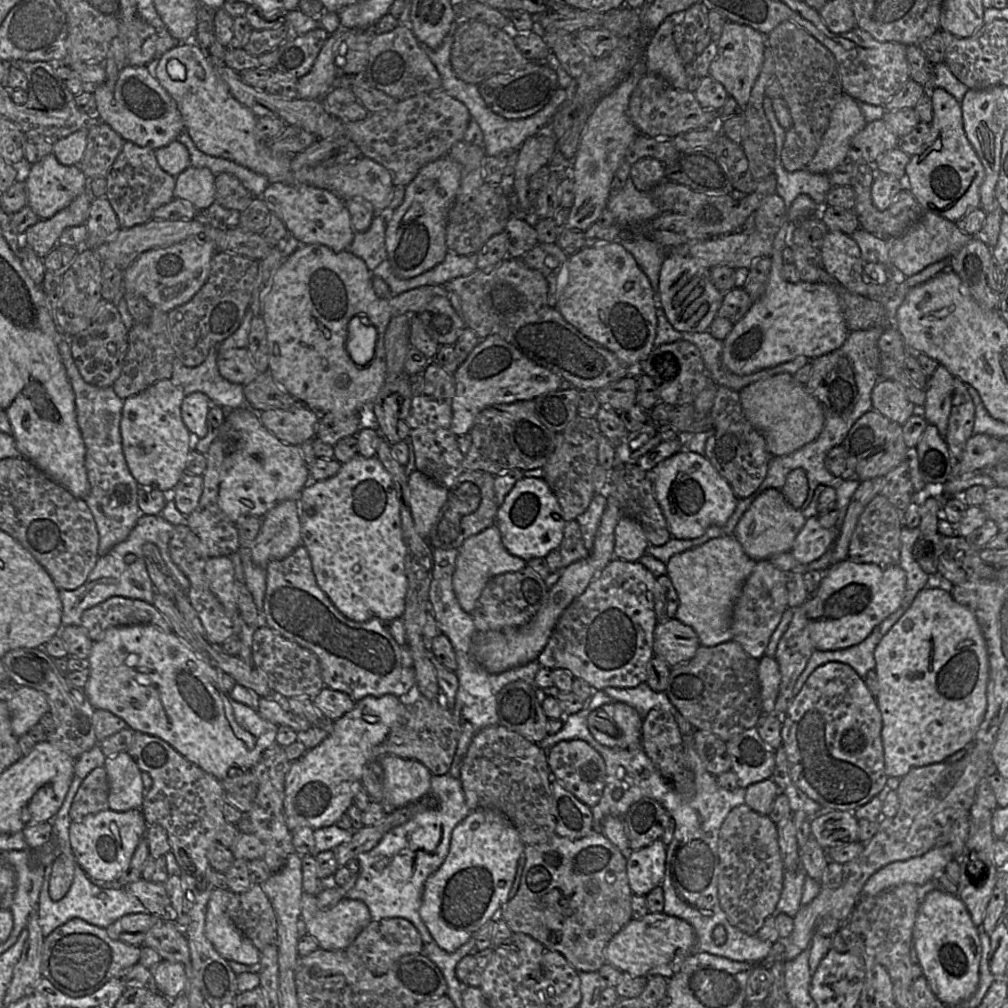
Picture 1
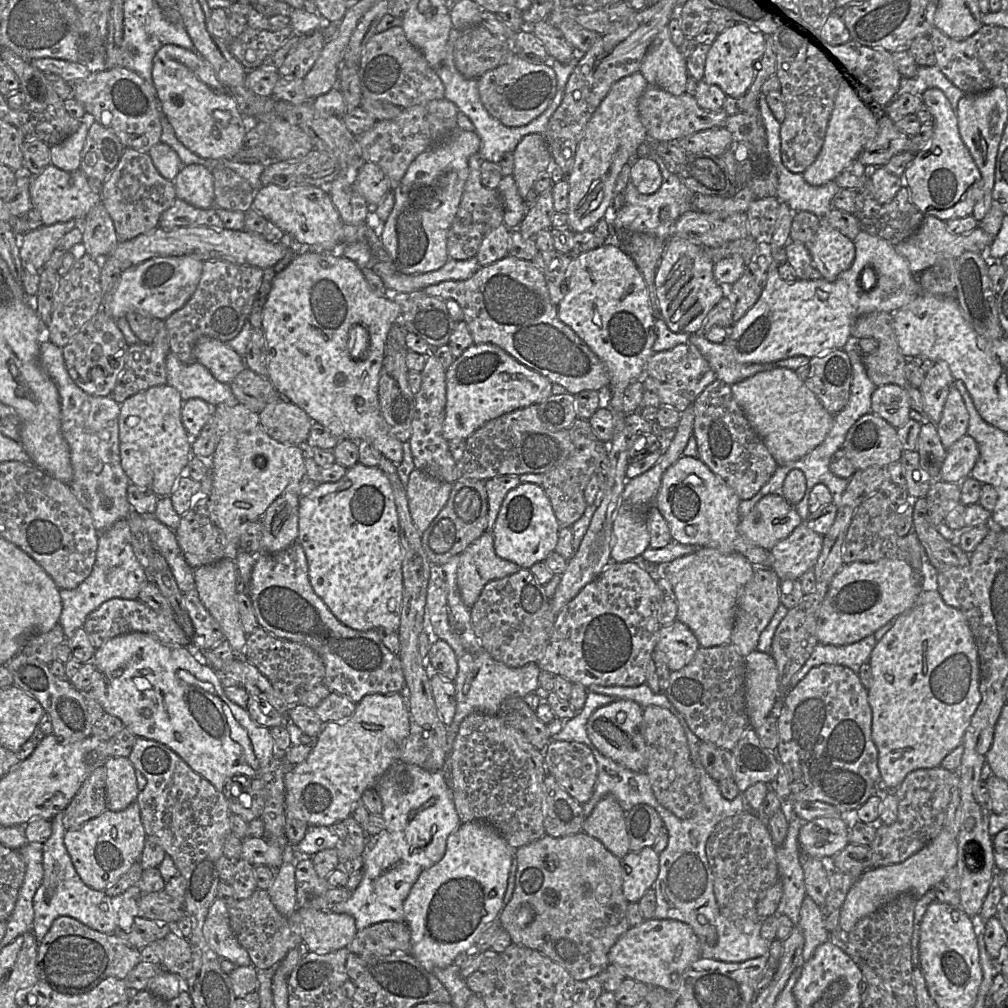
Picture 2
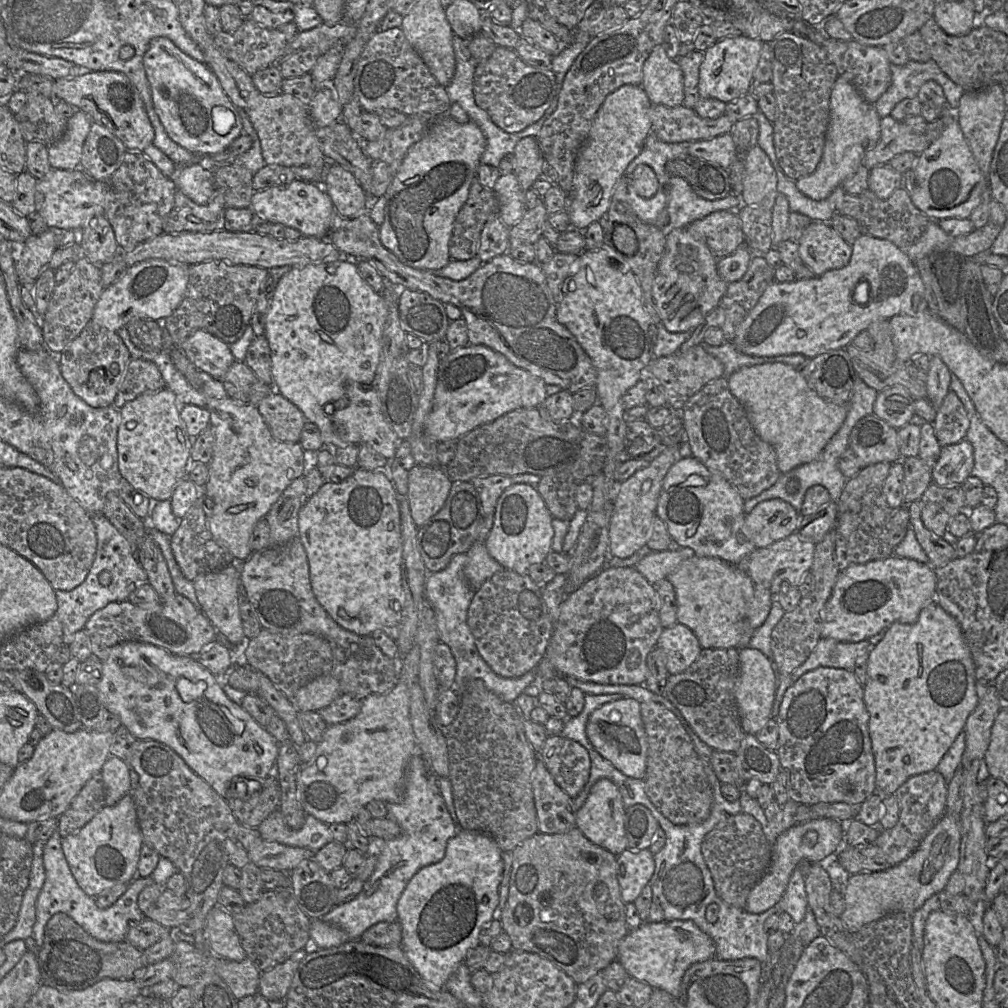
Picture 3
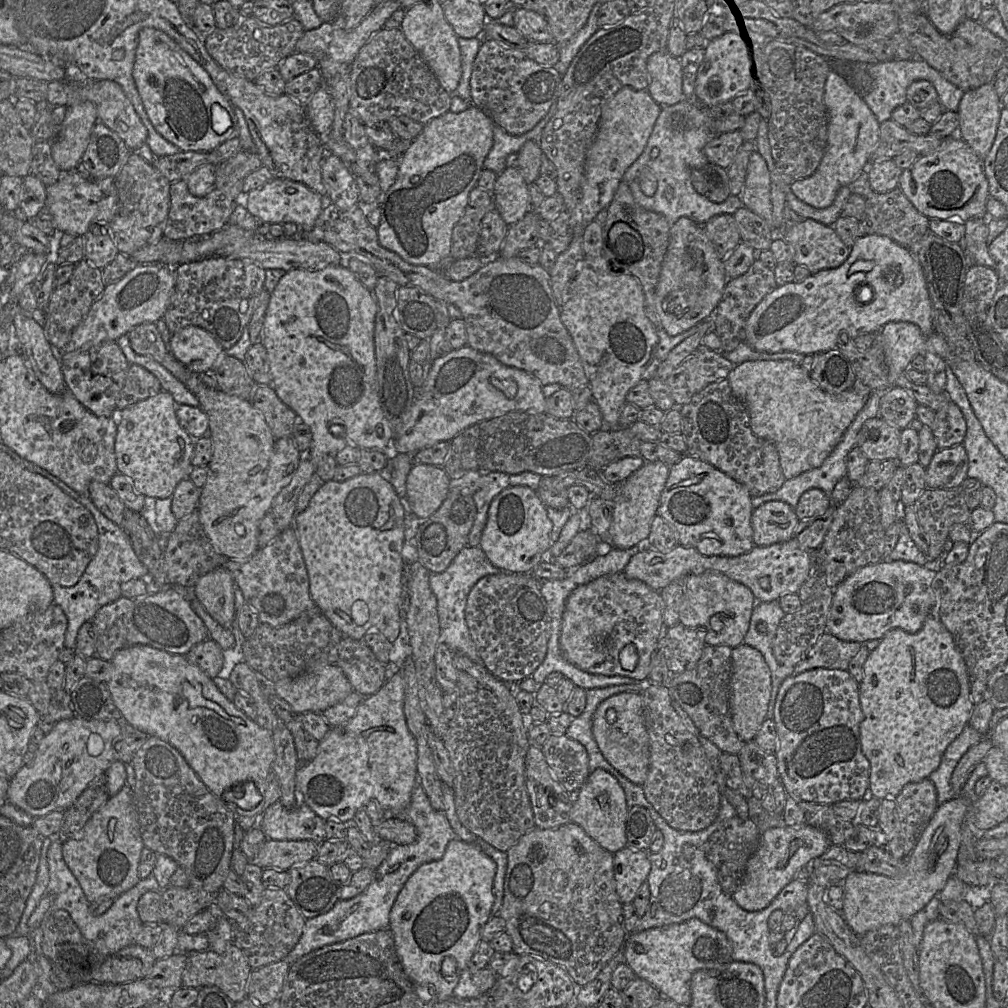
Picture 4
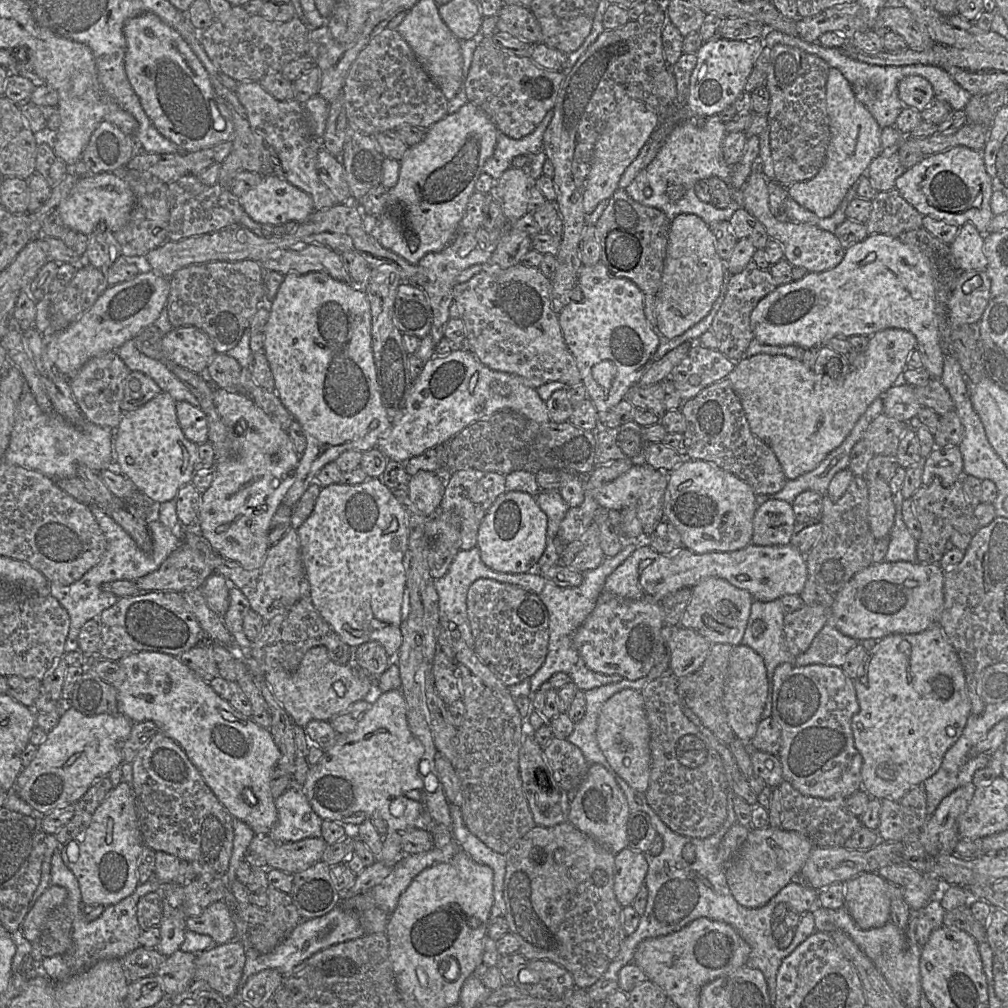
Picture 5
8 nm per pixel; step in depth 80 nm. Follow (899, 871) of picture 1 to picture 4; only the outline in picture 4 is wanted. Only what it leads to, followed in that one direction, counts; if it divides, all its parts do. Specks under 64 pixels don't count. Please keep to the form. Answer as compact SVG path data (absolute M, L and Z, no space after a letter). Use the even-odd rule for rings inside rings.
M963 795L939 805L915 848L905 859L905 867L898 877L854 871L845 878L842 915L856 935L861 936L883 925L898 925L902 920L909 920L939 894L957 866L962 823L970 805L970 800Z

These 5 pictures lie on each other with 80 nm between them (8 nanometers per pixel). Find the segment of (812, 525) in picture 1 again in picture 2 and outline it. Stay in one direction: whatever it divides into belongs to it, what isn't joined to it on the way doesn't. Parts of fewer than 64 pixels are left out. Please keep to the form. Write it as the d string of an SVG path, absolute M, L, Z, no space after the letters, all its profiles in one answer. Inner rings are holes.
M801 523L785 539L779 541L771 550L773 557L771 569L783 581L802 577L813 570L823 546L823 536Z

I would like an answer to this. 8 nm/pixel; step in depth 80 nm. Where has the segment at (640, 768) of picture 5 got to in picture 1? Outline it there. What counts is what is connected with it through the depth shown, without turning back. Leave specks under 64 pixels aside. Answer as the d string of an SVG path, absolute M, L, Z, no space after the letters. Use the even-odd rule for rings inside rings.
M617 701L600 706L587 718L587 727L594 739L610 748L642 747L642 720L631 706Z

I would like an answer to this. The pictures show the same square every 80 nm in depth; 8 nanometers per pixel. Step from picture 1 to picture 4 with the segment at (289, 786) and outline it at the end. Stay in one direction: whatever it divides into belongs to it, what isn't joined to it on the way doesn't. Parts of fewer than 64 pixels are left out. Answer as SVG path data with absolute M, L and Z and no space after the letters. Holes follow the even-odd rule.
M403 667L391 676L375 694L364 697L356 715L347 723L331 727L319 741L314 759L300 765L296 773L300 799L319 817L353 824L358 811L365 810L370 801L377 801L385 811L400 813L411 802L412 791L418 784L417 744L408 729L404 713L405 679Z

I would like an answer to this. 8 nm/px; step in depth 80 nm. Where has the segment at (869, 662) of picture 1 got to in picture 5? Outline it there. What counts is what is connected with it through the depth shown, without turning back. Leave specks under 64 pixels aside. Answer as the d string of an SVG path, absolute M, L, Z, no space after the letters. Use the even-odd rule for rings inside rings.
M828 622L813 639L810 647L795 660L795 666L822 664L841 667L846 654L859 642L842 634L831 622Z

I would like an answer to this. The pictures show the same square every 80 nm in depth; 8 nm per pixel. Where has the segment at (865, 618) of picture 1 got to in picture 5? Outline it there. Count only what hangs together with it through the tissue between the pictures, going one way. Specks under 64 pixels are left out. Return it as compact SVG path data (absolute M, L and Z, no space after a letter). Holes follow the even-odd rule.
M905 561L872 563L855 574L851 580L834 595L830 622L844 635L857 641L879 640L891 634L917 634L934 624L944 604L944 571L939 564L910 563Z

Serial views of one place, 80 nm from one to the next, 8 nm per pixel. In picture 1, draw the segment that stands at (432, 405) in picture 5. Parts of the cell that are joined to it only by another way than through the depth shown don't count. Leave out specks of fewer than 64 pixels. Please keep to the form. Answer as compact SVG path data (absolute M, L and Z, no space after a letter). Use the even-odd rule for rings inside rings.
M498 335L480 339L465 361L459 364L453 379L455 394L452 400L451 431L457 437L470 433L477 415L485 408L535 400L558 390L563 380L557 374L536 365Z

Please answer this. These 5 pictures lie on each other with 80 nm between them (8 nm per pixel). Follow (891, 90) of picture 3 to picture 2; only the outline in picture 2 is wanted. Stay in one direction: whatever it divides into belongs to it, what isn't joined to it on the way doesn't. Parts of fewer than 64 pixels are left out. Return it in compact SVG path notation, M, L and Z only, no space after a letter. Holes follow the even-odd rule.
M935 65L919 66L913 77L902 77L896 96L904 93L922 94L929 88L939 88L949 99L956 111L958 102L964 92L955 86Z

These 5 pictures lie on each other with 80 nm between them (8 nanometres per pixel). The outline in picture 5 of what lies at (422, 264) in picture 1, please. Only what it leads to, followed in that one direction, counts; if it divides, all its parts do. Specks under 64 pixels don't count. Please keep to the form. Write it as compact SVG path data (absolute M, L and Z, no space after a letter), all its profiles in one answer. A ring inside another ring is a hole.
M470 101L429 127L423 140L409 147L400 161L398 182L389 189L385 208L379 216L376 236L380 244L413 265L428 253L441 252L457 232L483 166L494 153L498 135L499 130L491 118Z

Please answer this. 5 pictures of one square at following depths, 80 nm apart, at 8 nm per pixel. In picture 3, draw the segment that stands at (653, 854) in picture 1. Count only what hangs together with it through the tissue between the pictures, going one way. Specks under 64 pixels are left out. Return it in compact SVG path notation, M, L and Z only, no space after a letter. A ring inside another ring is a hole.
M627 848L617 856L617 879L624 903L633 903L642 889L649 883L655 870L654 855L648 849L633 851Z

